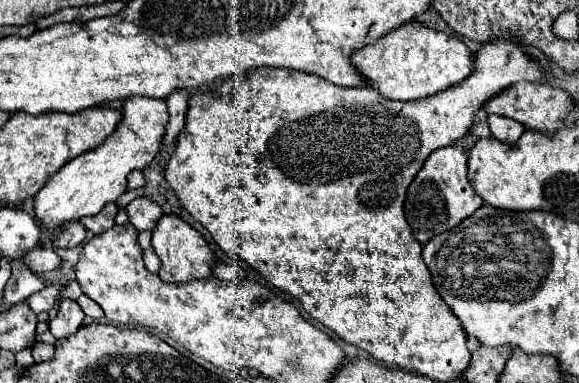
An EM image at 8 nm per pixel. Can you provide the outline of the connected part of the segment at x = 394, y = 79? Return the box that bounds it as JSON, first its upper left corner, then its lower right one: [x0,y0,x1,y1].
[351,20,475,100]

